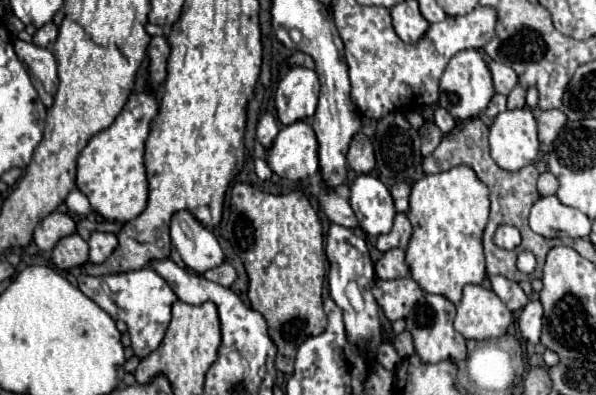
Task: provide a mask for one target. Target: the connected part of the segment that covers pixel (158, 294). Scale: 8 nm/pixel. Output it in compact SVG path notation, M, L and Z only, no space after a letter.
M143 268L111 276L89 276L83 272L77 276L77 284L79 290L97 306L101 306L113 320L123 320L129 326L131 348L139 360L149 356L161 344L171 322L171 306L177 302L177 296L155 270Z

